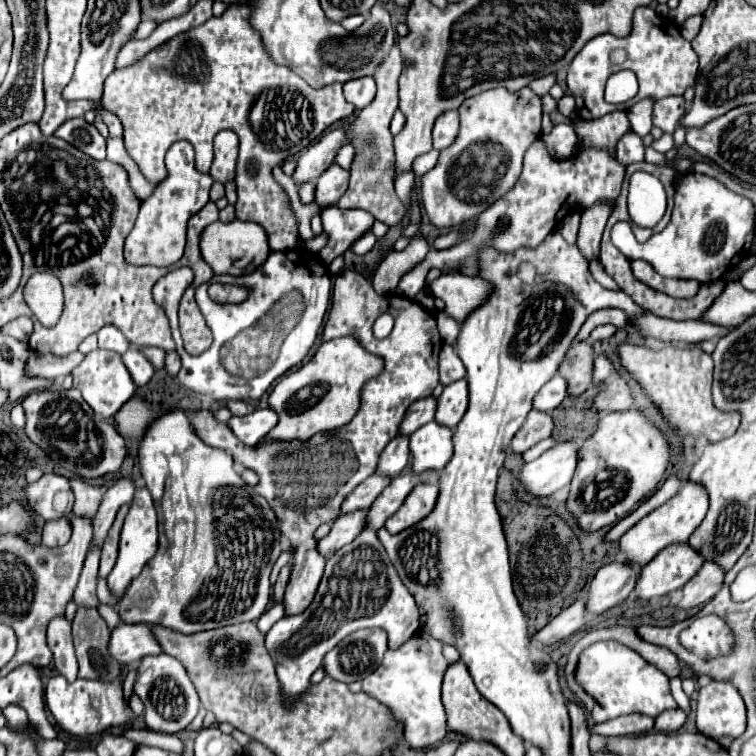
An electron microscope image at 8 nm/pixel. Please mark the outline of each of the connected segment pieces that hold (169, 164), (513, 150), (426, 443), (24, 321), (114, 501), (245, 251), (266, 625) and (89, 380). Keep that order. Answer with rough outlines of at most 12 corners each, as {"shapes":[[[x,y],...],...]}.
{"shapes":[[[187,140],[167,150],[167,178],[141,202],[125,240],[137,266],[173,266],[213,178]],[[531,88],[459,106],[459,136],[421,178],[431,224],[507,194],[541,136]],[[429,422],[409,436],[411,474],[443,470],[453,430]],[[17,318],[3,332],[25,341],[32,334],[31,318]],[[115,480],[93,516],[91,544],[103,546],[119,506],[131,502],[135,486]],[[215,222],[201,254],[215,274],[239,276],[267,260],[263,226]],[[273,604],[259,620],[257,628],[267,634],[283,618],[283,604]],[[99,348],[71,374],[105,418],[135,396],[121,356]]]}

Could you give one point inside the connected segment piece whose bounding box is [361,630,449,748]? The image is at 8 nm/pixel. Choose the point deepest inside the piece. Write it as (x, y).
(408, 681)

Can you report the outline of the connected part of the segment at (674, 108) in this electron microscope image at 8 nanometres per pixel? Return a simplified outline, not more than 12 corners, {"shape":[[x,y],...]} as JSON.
{"shape":[[669,96],[653,106],[653,126],[673,134],[685,114],[685,98]]}

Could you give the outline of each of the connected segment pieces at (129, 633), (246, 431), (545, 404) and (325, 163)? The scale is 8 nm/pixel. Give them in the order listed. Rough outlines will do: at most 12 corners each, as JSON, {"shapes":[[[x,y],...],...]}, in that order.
{"shapes":[[[119,624],[109,652],[121,664],[161,646],[147,624]],[[263,408],[247,416],[231,416],[227,426],[245,444],[255,446],[277,416]],[[557,374],[533,398],[533,408],[555,410],[567,396],[567,382]],[[343,128],[327,132],[299,156],[295,184],[315,182],[345,142]]]}

